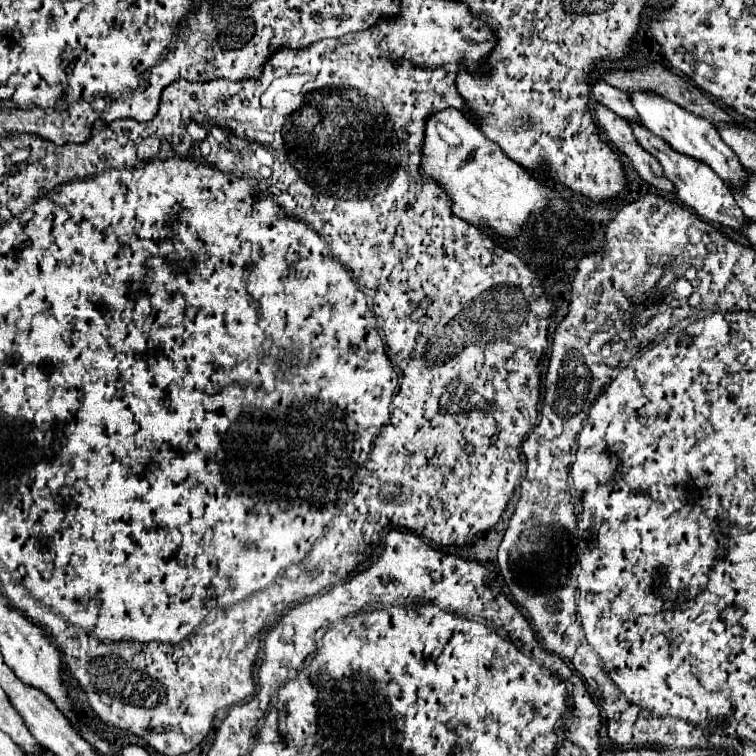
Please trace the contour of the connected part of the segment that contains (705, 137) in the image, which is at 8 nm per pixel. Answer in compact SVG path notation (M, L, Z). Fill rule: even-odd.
M628 92L628 98L630 98L632 106L636 108L636 112L640 114L640 120L656 136L666 140L676 152L682 152L686 156L692 156L692 158L698 158L698 160L710 164L712 170L722 180L726 180L726 182L730 182L734 186L742 186L744 184L746 172L744 172L742 164L736 160L736 154L722 142L722 138L718 136L716 128L708 120L688 112L684 106L672 104L672 100L664 100L664 96L654 94L654 92Z

